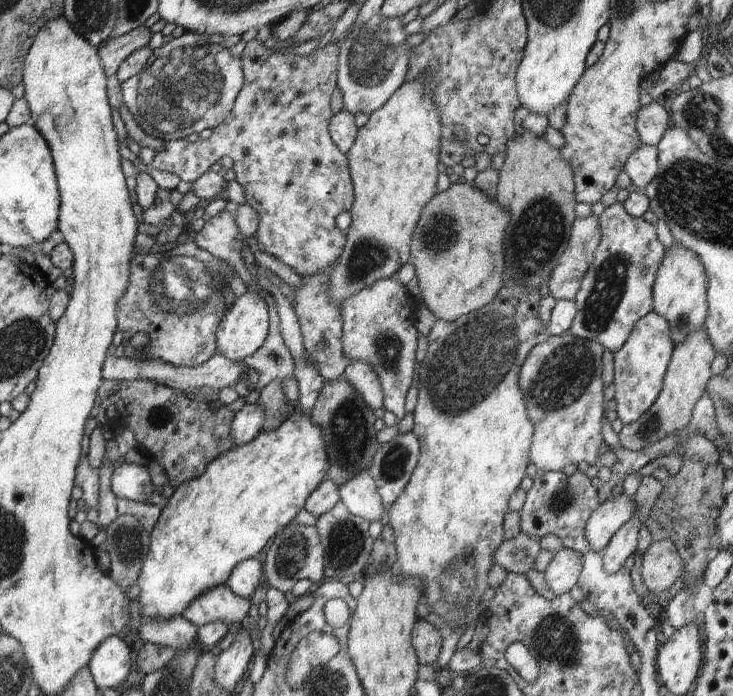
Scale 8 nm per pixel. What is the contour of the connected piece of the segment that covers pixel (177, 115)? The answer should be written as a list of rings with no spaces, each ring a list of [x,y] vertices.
[[[186,31],[179,39],[160,46],[142,72],[122,82],[123,104],[145,134],[166,142],[179,141],[207,128],[214,129],[224,122],[230,115],[242,86],[244,72],[240,58],[232,56],[230,49],[208,42],[200,33]]]

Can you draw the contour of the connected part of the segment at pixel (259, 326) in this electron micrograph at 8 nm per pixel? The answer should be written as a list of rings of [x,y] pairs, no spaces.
[[[247,291],[234,300],[234,304],[225,312],[218,332],[216,332],[217,353],[228,360],[240,361],[252,356],[270,334],[270,316],[266,300],[254,291]]]

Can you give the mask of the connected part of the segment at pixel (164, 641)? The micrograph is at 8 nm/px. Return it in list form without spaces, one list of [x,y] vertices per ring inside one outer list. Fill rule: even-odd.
[[[183,616],[168,620],[146,620],[141,618],[139,636],[141,642],[153,643],[172,650],[188,648],[197,639],[197,627]]]

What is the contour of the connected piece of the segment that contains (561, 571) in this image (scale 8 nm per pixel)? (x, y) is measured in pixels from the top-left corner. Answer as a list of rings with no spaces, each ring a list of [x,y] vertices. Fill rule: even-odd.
[[[568,549],[558,550],[544,572],[546,588],[555,595],[569,593],[582,571],[582,562],[576,552]]]

